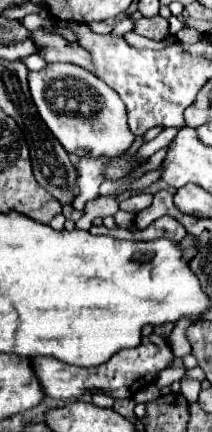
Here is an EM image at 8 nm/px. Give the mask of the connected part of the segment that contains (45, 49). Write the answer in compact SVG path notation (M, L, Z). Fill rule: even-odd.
M43 29L33 31L31 39L37 45L41 45L39 55L43 55L43 59L47 63L71 63L71 65L79 65L79 67L95 73L91 55L87 55L87 51L83 47L79 47L79 43L69 43L59 33L45 33Z

